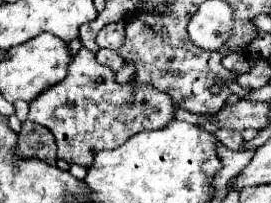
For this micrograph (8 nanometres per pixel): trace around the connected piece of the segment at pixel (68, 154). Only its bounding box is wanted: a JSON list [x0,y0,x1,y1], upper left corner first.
[29,46,175,168]

